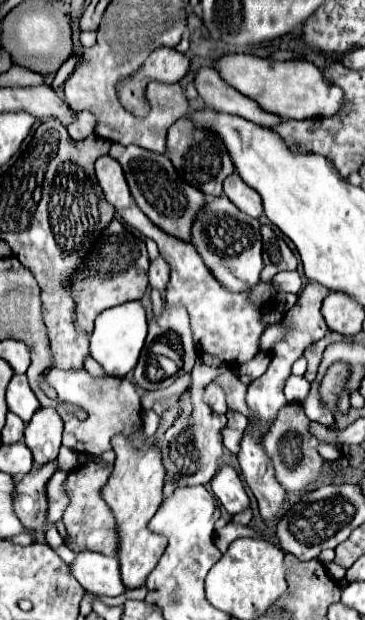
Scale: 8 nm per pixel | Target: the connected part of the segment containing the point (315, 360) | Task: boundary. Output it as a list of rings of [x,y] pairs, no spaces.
[[[330,331],[330,334],[327,334],[324,338],[318,340],[318,342],[314,342],[312,346],[308,346],[308,348],[304,350],[304,358],[308,360],[308,370],[306,370],[304,378],[306,378],[308,382],[312,382],[317,376],[318,364],[320,364],[320,360],[322,360],[324,348],[332,344],[332,342],[340,342],[340,340],[344,340],[344,336],[340,336],[338,332]]]

